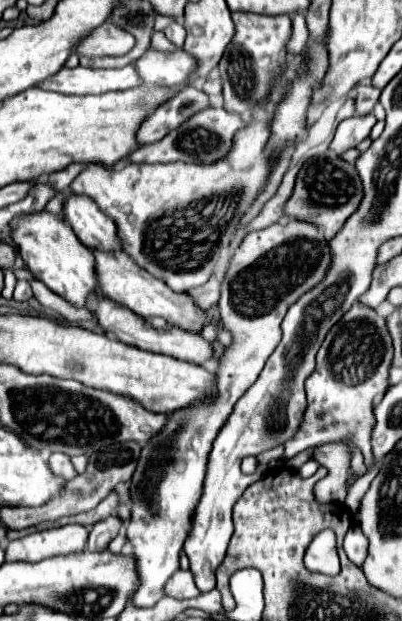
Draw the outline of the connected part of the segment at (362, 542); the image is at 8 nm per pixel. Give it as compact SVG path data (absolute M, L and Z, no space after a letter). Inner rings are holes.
M352 526L346 536L344 536L344 552L348 554L348 558L362 566L366 560L366 552L368 552L368 538L364 536L364 532L358 526Z

